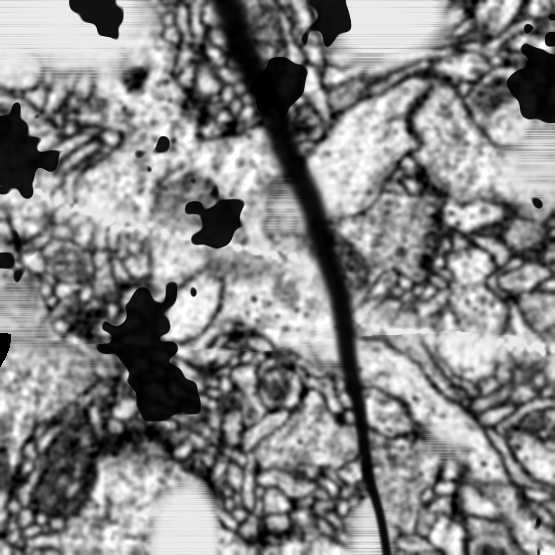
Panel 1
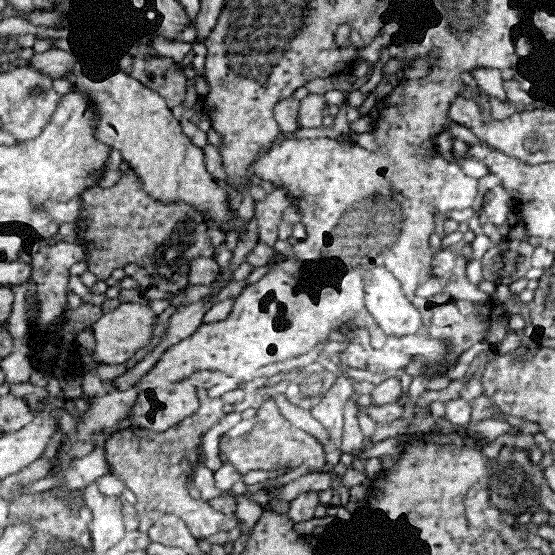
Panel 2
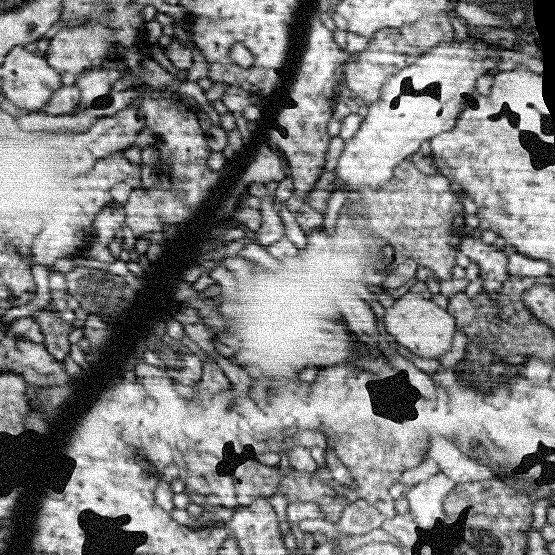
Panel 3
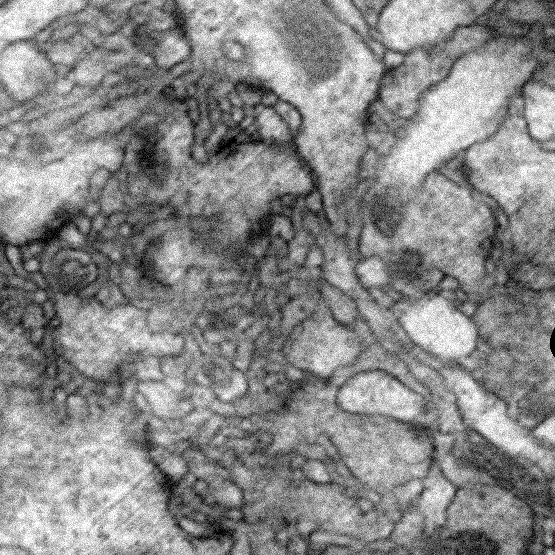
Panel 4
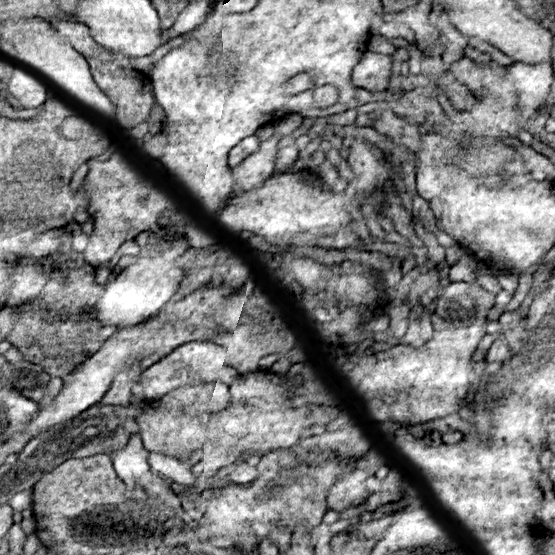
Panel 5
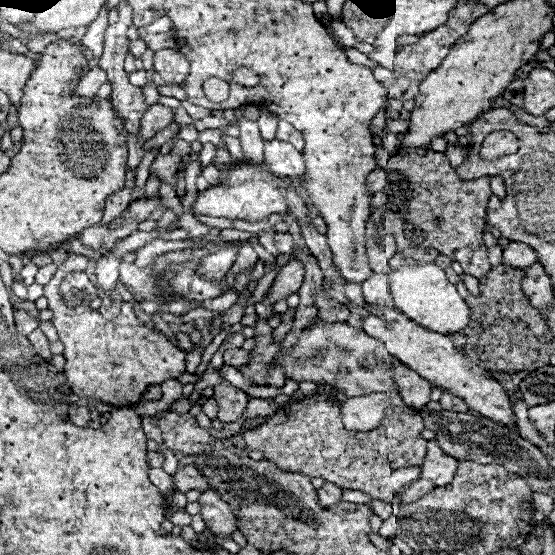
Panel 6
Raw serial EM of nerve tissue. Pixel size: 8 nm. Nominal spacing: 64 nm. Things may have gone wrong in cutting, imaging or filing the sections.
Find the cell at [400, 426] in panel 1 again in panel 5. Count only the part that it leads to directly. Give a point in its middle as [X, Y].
[202, 362]

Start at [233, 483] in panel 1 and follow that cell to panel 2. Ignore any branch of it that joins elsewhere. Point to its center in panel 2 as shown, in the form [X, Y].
[352, 478]

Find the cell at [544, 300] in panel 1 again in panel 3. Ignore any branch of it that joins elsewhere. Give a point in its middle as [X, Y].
[545, 302]

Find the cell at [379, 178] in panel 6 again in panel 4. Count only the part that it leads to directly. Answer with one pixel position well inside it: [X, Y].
[369, 160]

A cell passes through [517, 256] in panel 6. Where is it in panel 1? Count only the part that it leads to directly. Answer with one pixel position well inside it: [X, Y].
[525, 280]

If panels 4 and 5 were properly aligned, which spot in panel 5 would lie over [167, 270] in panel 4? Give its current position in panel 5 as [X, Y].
[360, 309]

